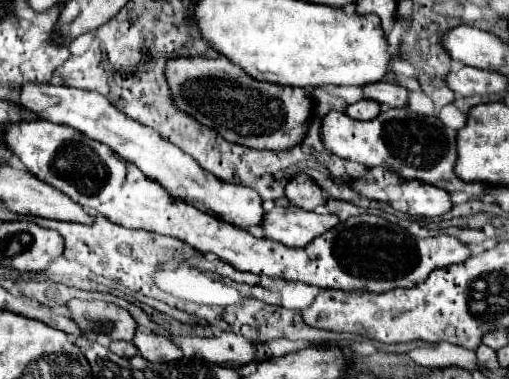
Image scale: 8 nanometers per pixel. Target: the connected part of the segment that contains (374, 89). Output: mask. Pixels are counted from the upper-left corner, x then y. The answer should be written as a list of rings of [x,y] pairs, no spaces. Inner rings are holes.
[[[378,82],[378,84],[366,84],[362,88],[366,92],[366,98],[378,100],[380,104],[388,104],[390,108],[404,108],[408,104],[408,92],[402,86],[390,82]]]

